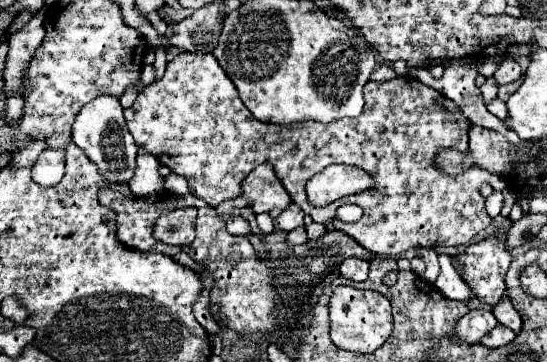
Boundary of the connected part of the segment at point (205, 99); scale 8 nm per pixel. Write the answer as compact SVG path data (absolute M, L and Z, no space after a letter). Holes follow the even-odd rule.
M182 51L176 55L176 59L166 63L164 77L146 85L132 107L124 109L126 125L136 141L138 147L148 151L150 155L158 157L162 165L166 165L172 173L184 175L194 195L208 205L216 207L218 203L226 199L236 199L240 195L240 185L244 177L254 171L262 163L270 163L276 167L278 179L284 185L284 189L290 193L292 201L310 215L316 223L328 223L332 221L338 231L348 233L354 237L362 247L366 247L370 253L378 257L394 257L404 253L412 247L456 247L470 243L472 237L476 237L482 229L486 229L492 219L484 209L484 197L480 193L482 185L492 185L496 191L502 191L506 187L504 177L492 175L486 169L480 171L480 167L472 167L458 175L448 175L436 167L436 155L444 149L468 149L468 119L456 109L452 101L448 101L446 109L446 97L438 93L436 89L420 83L414 77L394 77L392 81L378 83L368 81L364 85L364 111L356 119L338 119L332 123L318 123L318 121L306 121L298 125L272 125L272 123L260 123L248 113L246 105L240 101L238 91L234 83L228 79L228 75L218 65L216 57L212 53L188 53ZM332 163L346 163L364 169L376 185L368 189L368 193L356 193L342 197L340 201L334 201L332 205L314 207L308 203L304 187L306 181L312 179L318 171ZM344 203L356 203L362 207L364 215L358 223L342 223L336 217L336 209Z

